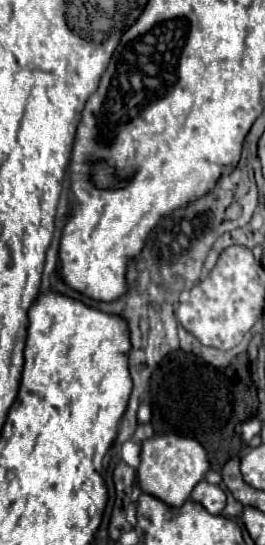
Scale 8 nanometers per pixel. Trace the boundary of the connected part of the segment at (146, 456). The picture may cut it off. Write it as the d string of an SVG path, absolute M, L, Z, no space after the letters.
M160 435L146 439L142 443L142 453L140 453L140 467L138 467L138 483L140 489L160 501L164 501L170 507L182 507L190 491L198 481L204 479L208 471L208 459L204 447L196 443L196 439L184 439L180 435Z

